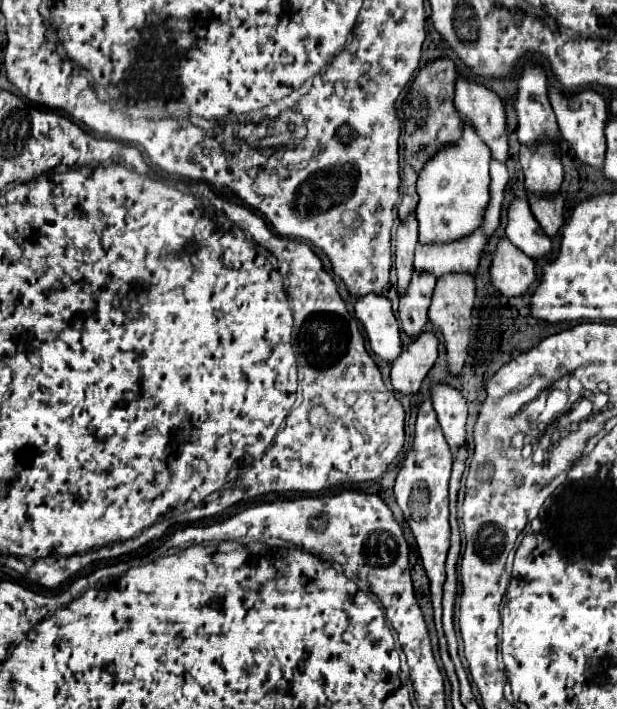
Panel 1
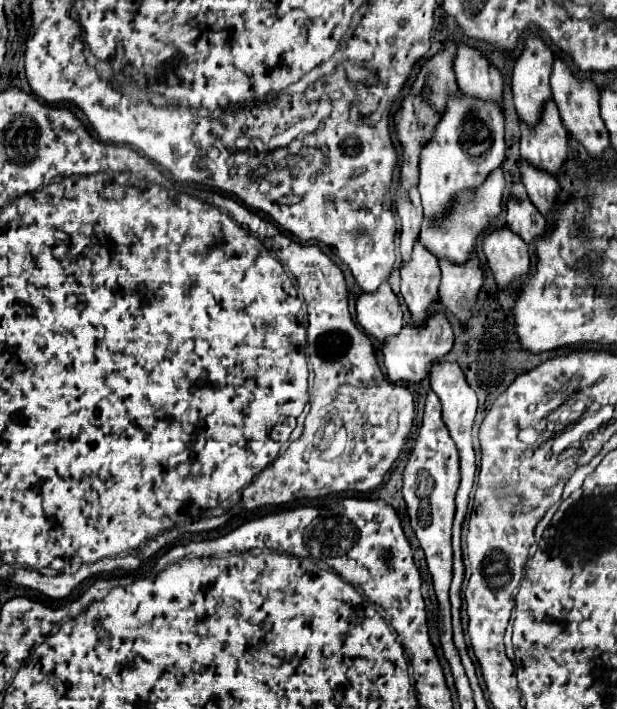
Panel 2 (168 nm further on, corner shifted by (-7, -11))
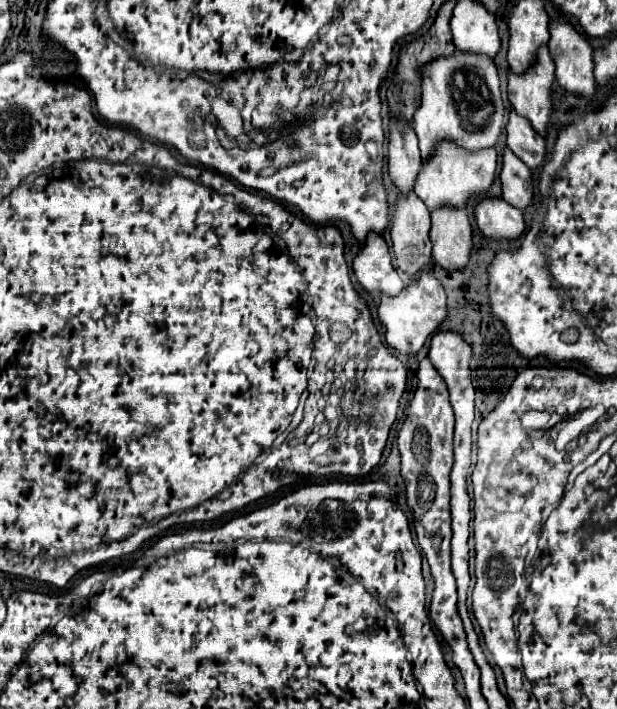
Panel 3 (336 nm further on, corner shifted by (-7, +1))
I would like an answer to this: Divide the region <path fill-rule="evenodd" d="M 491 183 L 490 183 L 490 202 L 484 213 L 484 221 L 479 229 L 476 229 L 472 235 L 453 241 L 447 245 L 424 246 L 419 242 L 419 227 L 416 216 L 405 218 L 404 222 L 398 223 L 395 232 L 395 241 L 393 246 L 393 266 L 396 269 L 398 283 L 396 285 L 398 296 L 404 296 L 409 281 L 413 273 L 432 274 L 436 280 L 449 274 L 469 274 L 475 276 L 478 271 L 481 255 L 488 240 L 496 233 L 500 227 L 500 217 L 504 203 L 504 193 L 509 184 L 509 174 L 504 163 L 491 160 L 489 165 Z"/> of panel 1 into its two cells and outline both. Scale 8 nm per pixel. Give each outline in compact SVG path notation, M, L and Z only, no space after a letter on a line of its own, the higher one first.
M491 160L489 165L491 183L490 183L490 202L487 210L484 213L484 221L479 229L476 229L472 235L460 239L460 241L453 241L447 245L432 245L424 246L418 242L415 250L415 258L413 260L413 267L418 274L432 274L436 280L445 277L449 274L469 274L475 276L478 271L481 255L483 255L484 248L488 240L496 233L496 229L500 227L500 217L502 206L504 203L504 193L509 184L509 174L504 163Z
M416 216L405 218L398 223L393 246L393 266L396 269L398 296L404 296L415 268L413 260L419 242L419 227Z

